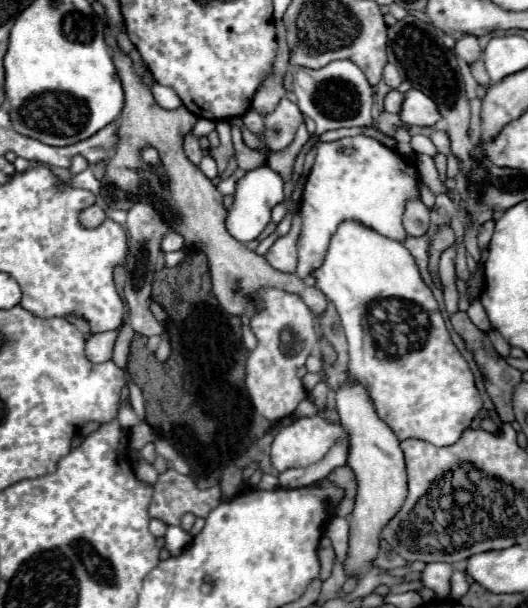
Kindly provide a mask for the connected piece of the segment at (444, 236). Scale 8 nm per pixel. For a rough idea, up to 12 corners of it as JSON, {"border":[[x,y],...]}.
{"border":[[441,226],[431,238],[431,272],[437,276],[441,252],[455,244],[449,226]]}

